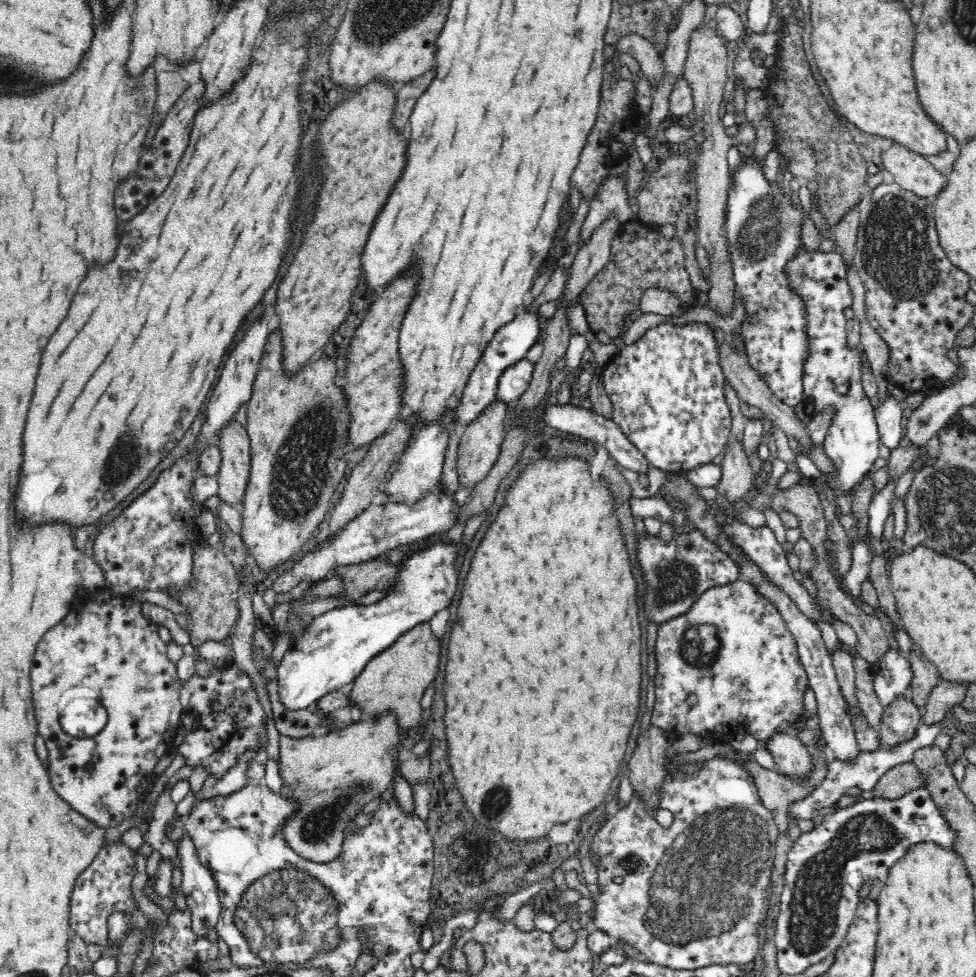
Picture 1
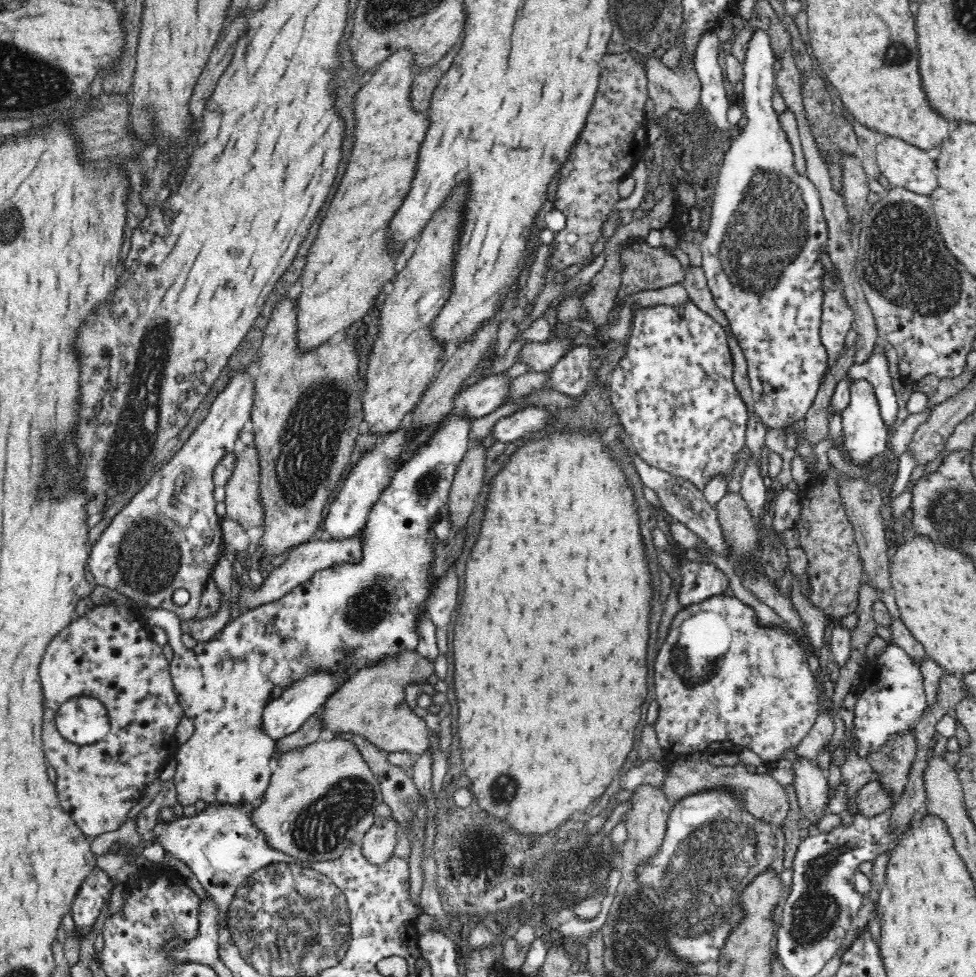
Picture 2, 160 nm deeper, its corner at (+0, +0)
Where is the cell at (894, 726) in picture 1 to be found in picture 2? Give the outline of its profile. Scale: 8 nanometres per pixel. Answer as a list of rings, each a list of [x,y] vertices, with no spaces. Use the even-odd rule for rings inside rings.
[[[911,732],[890,740],[880,748],[880,752],[867,758],[872,767],[872,778],[880,783],[884,791],[888,791],[892,804],[897,803],[905,789],[916,752],[917,740],[914,732]]]

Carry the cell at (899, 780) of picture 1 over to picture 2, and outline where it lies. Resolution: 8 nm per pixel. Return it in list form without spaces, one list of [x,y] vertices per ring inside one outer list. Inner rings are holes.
[[[873,778],[857,791],[854,803],[857,809],[856,814],[862,814],[869,820],[889,811],[894,806],[888,791],[884,791],[880,783]]]

